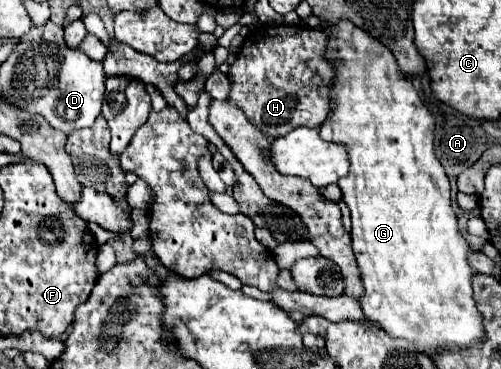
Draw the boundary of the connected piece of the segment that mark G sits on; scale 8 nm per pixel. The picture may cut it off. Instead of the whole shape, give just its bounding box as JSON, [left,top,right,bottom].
[319,19,485,353]

